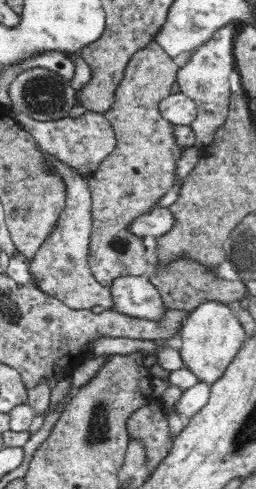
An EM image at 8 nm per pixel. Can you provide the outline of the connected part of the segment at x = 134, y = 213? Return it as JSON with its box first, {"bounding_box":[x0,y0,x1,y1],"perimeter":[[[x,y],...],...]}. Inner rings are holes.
{"bounding_box":[88,40,183,287],"perimeter":[[[153,40],[147,46],[142,47],[132,55],[118,89],[115,93],[115,102],[105,116],[115,129],[117,146],[114,151],[105,157],[93,172],[93,177],[88,178],[92,191],[92,216],[93,229],[89,243],[88,264],[96,281],[103,286],[109,287],[109,283],[121,275],[142,275],[148,265],[146,248],[143,239],[127,232],[128,225],[146,213],[150,213],[156,205],[156,201],[166,195],[173,185],[173,171],[183,147],[174,140],[174,126],[165,122],[158,111],[159,101],[170,95],[172,83],[177,78],[177,66],[174,60]]]}

